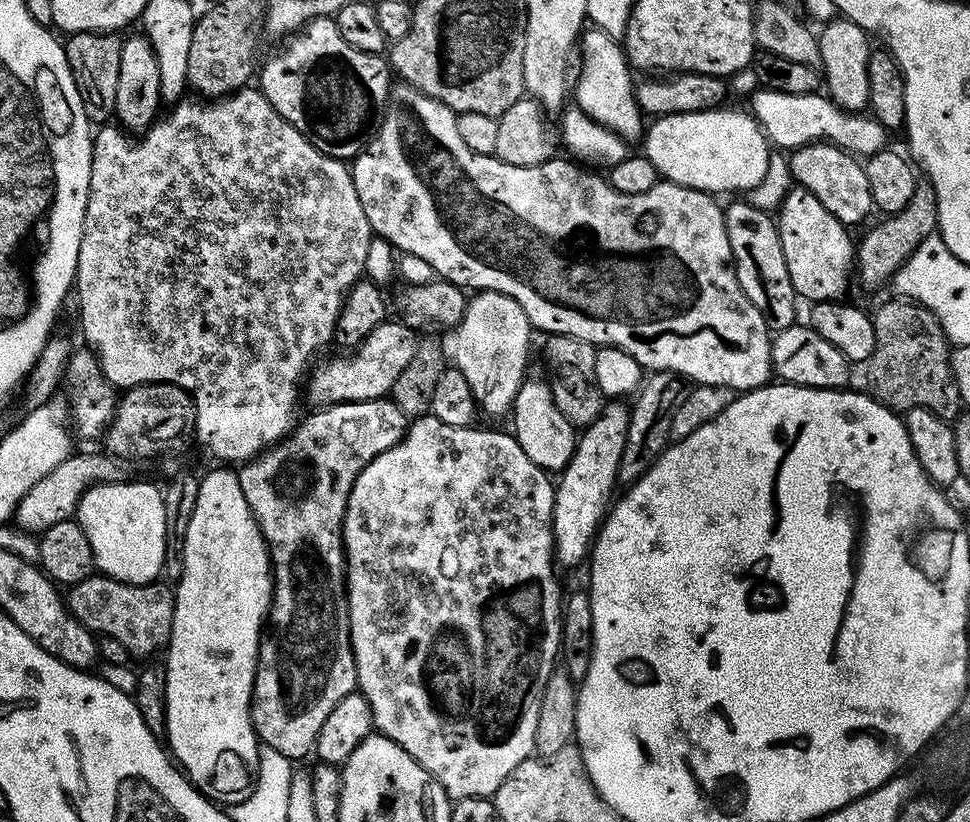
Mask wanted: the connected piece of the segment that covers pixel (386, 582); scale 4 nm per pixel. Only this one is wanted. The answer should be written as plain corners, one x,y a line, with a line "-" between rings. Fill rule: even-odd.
431,414
415,417
397,444
378,454
378,458
360,471
350,490
344,515
348,625
358,690
370,702
375,731
398,742
414,762
421,764
440,783
451,801
475,796
495,797
510,770
533,755
542,690
546,690
546,678
557,671
560,656
562,592
560,596
560,580
554,563
556,543
552,515
556,490
553,477
548,477
551,475
545,469
526,458
526,450
518,446
511,431
491,432
488,428
476,427
449,426

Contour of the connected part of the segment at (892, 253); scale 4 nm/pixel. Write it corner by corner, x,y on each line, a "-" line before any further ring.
926,178
916,181
914,198
902,206
902,210
883,217
881,224
876,224
865,234
854,248
854,272
868,288
880,288
895,277
903,264
918,250
920,243
933,235
938,228
938,198
934,186

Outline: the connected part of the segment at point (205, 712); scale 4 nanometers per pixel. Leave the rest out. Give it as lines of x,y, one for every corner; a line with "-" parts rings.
216,466
213,472
203,473
198,486
198,502
190,514
190,522
186,526
184,535
184,569
174,588
176,605
174,606
174,622
172,623
172,637
166,645
168,660
166,659
166,744
170,755
182,769
185,776
196,785
197,790
209,800
220,806
240,804
247,800
248,795
256,783
256,767
260,765
260,749
262,747
252,725
252,687
256,677
256,663
260,653
260,638
266,628
268,610
272,606
272,558
268,554
268,544
256,525
250,506
242,494
240,477
231,467

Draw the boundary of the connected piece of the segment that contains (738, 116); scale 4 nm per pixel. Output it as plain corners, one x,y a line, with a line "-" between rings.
721,106
710,111
684,112
682,115
657,117
645,131
642,140
643,155
655,166
657,173
669,183
702,189
709,194
738,190
750,192
765,177
769,154
772,151
770,142
751,113
728,107

